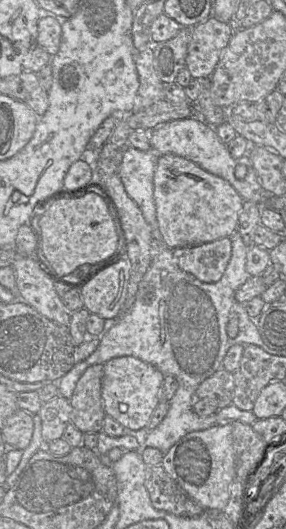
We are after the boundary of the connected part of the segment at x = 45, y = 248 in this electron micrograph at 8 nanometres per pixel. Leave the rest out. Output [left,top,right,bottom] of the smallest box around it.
[39,193,116,276]

